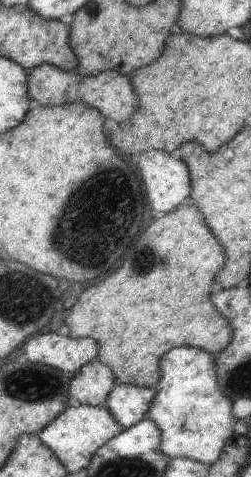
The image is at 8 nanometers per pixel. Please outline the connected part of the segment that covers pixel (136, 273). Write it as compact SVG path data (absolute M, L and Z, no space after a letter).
M178 205L177 208L178 210L172 209L170 214L162 216L160 220L154 220L154 222L134 240L134 246L130 246L130 250L126 250L126 264L120 266L120 268L118 268L116 272L112 272L110 276L106 276L104 280L100 280L98 284L92 284L90 288L86 288L86 290L78 296L76 304L70 308L70 314L66 314L68 318L66 318L64 322L66 322L66 326L68 326L70 330L70 336L72 336L72 338L86 338L86 336L88 336L88 338L93 338L94 342L98 342L98 352L100 352L100 356L97 356L97 359L100 360L102 364L110 367L117 384L124 383L139 387L151 387L156 385L157 382L161 380L160 360L158 360L158 358L160 358L166 350L170 350L170 348L174 348L174 346L196 346L196 348L201 348L216 355L233 340L233 327L230 326L229 319L227 319L225 315L222 316L222 314L212 306L212 302L210 302L210 296L214 294L214 274L222 268L222 264L225 262L224 250L222 250L224 247L210 234L210 230L204 226L202 216L200 216L200 212L196 210L196 206Z

